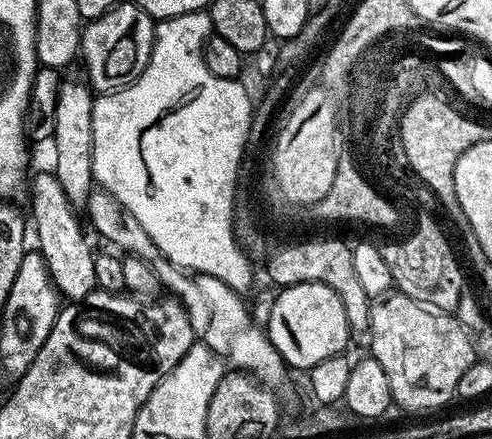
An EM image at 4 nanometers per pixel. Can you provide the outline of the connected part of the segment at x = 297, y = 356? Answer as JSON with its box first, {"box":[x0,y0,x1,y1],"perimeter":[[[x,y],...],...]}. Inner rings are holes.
{"box":[266,283,350,369],"perimeter":[[[299,283],[277,290],[266,330],[274,349],[292,369],[311,369],[318,365],[318,361],[326,361],[326,357],[341,354],[350,336],[346,309],[338,293],[321,283]]]}

